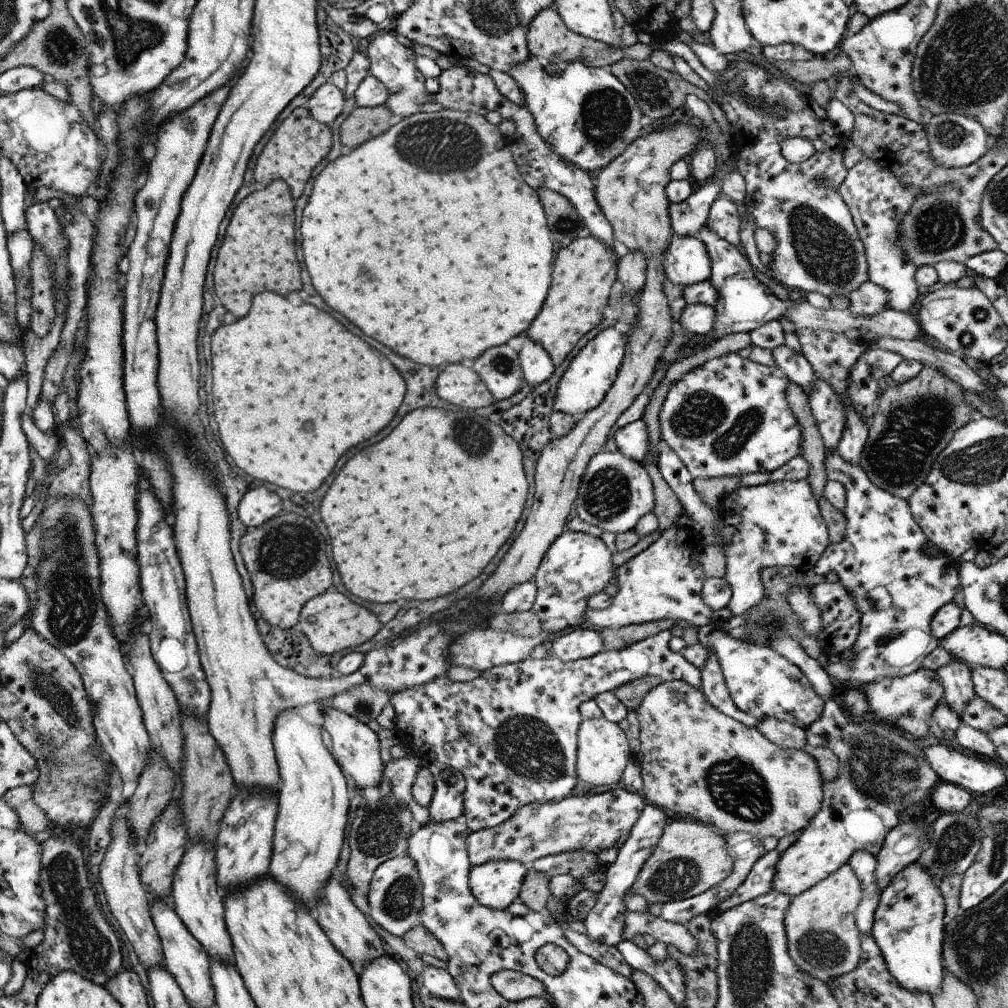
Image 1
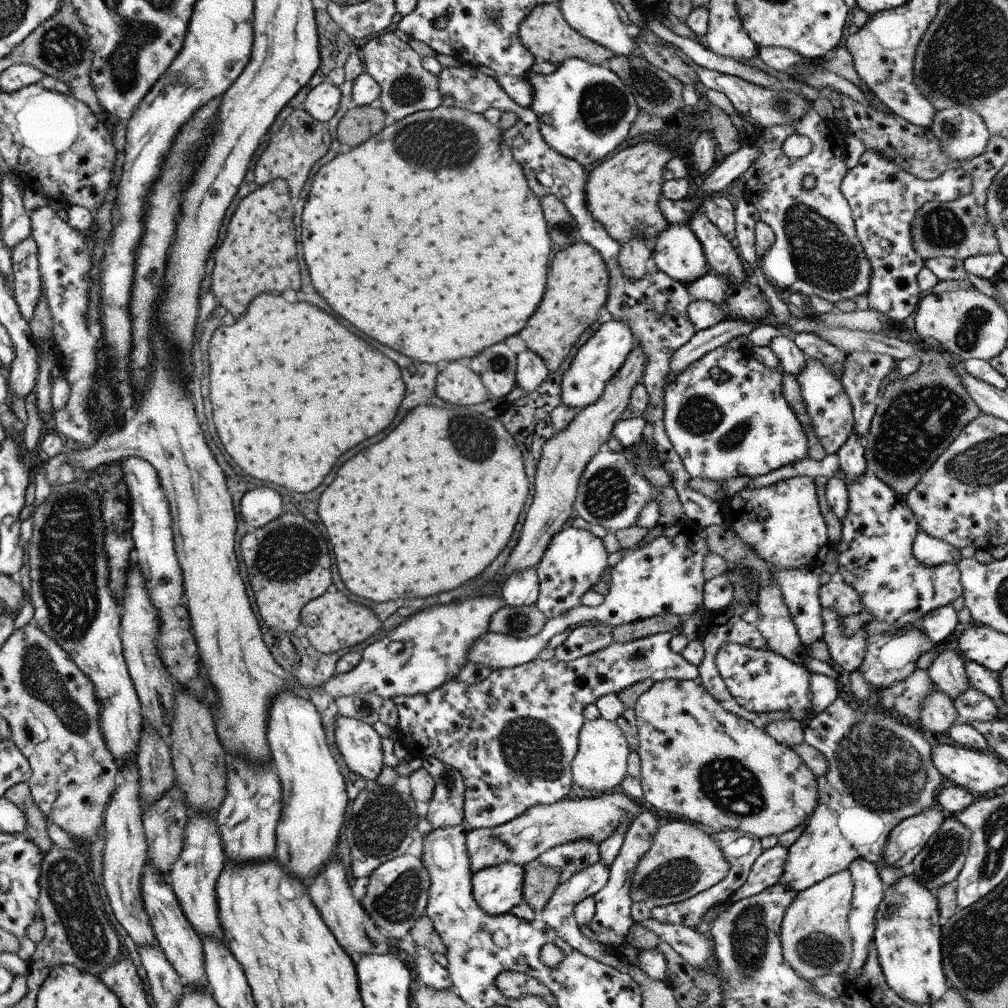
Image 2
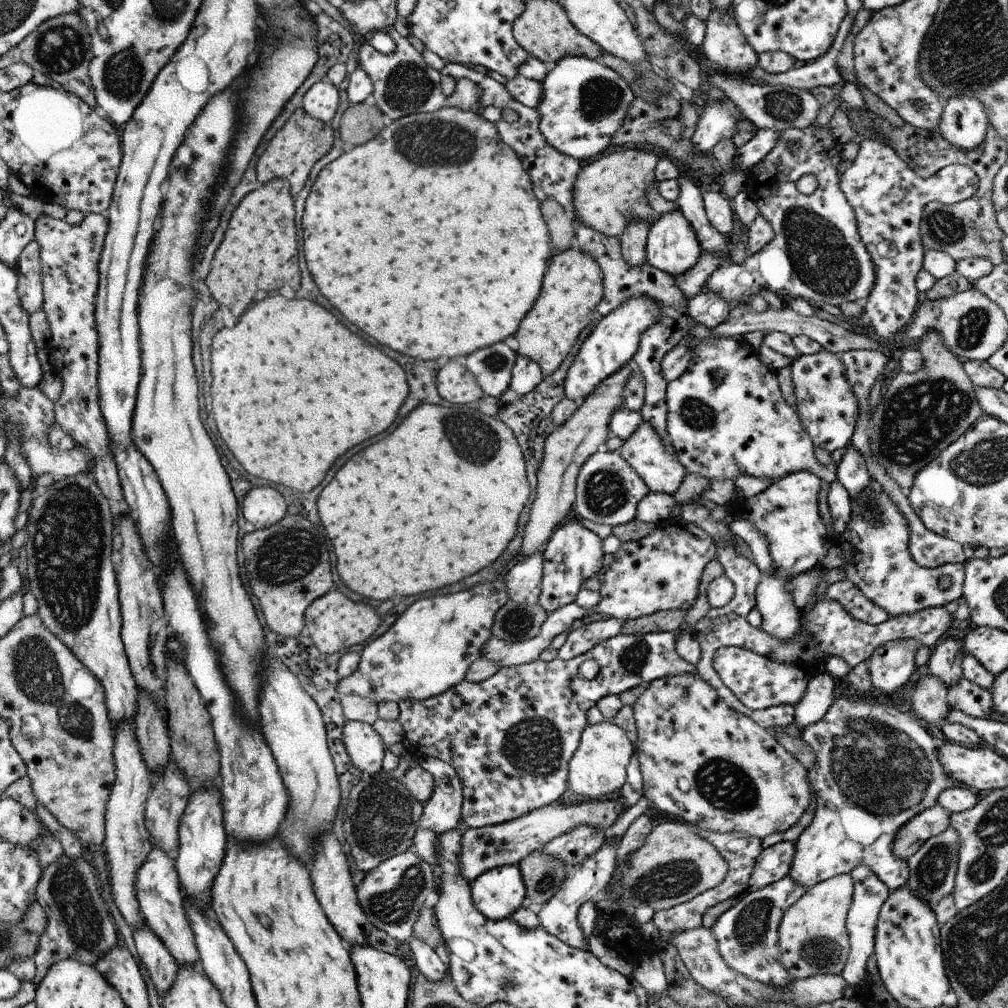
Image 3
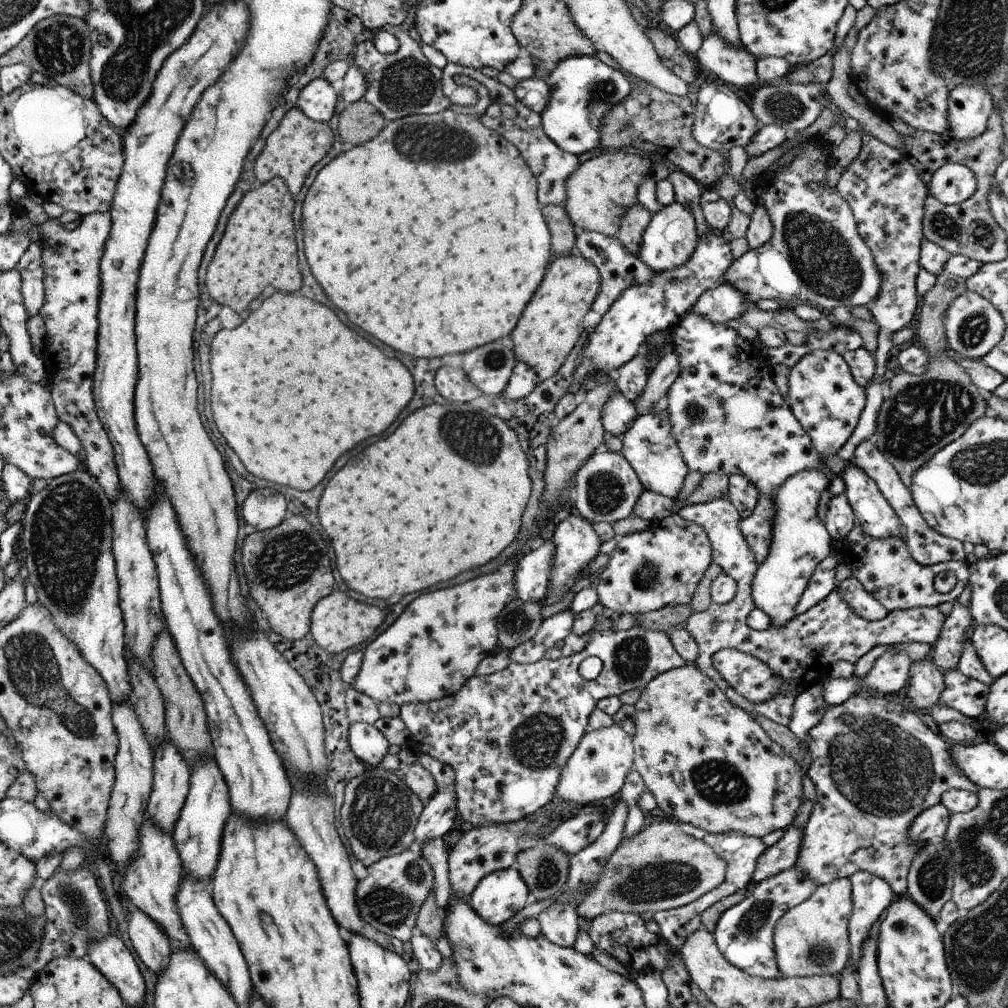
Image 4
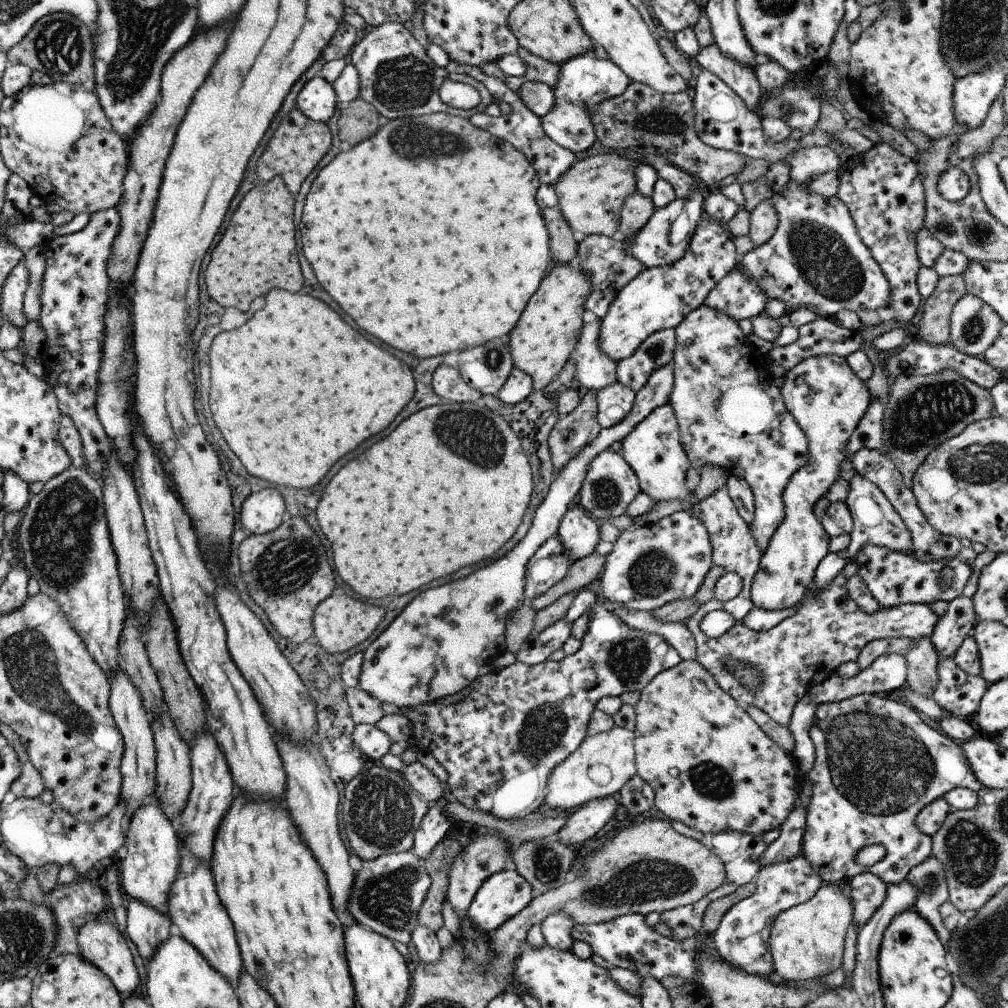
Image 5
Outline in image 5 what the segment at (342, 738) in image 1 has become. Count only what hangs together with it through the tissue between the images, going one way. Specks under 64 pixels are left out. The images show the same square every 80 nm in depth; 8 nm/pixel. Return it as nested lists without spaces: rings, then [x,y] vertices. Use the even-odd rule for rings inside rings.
[[[368,723],[357,724],[352,731],[352,738],[358,750],[366,756],[369,764],[378,763],[388,753],[388,748],[392,744],[382,730]]]

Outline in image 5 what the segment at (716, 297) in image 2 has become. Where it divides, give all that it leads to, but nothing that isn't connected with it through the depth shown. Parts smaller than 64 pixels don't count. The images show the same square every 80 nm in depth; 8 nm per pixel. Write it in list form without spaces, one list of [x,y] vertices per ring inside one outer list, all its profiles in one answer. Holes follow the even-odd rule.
[[[790,178],[782,192],[773,191],[772,204],[777,212],[778,226],[772,238],[762,246],[739,257],[736,269],[759,286],[768,299],[778,299],[790,304],[788,310],[808,307],[820,316],[833,318],[839,310],[851,310],[856,314],[863,310],[878,310],[889,307],[890,285],[862,242],[848,207],[836,195],[825,197],[808,191],[806,183],[797,183]]]

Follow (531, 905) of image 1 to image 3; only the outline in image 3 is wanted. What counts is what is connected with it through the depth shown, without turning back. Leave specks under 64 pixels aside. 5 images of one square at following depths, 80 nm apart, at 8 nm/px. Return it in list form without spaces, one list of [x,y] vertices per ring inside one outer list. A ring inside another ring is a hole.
[[[544,851],[532,852],[518,868],[526,882],[527,904],[545,904],[560,890],[566,878],[564,862]]]

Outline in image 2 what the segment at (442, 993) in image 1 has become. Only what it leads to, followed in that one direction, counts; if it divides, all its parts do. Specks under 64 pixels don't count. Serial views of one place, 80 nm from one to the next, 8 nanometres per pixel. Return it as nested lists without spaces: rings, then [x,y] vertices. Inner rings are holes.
[[[417,948],[418,952],[415,970],[418,972],[419,984],[434,988],[434,990],[452,989],[452,982],[447,968],[436,962],[432,956],[432,952],[424,948]]]

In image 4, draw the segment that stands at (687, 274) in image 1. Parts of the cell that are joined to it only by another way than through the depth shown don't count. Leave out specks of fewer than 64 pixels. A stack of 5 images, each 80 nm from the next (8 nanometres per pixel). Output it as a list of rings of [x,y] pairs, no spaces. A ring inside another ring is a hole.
[[[674,202],[653,214],[644,231],[638,257],[656,273],[671,271],[688,262],[696,250],[698,240],[699,232],[691,209]]]

